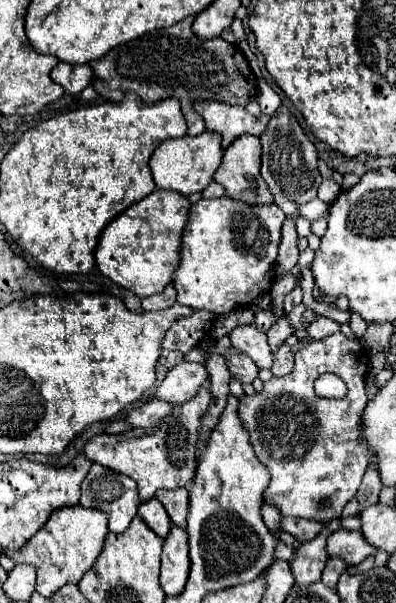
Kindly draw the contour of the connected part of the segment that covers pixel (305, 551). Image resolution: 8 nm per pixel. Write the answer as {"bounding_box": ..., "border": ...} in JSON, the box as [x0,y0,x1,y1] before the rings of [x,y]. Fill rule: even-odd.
{"bounding_box":[290,519,340,585],"border":[[[332,519],[324,525],[322,533],[318,533],[312,541],[304,543],[298,551],[296,551],[296,557],[290,561],[290,567],[296,575],[296,583],[298,585],[312,585],[316,581],[320,581],[320,575],[322,575],[322,569],[328,561],[328,555],[326,555],[326,537],[334,531],[340,529],[340,519]]]}

